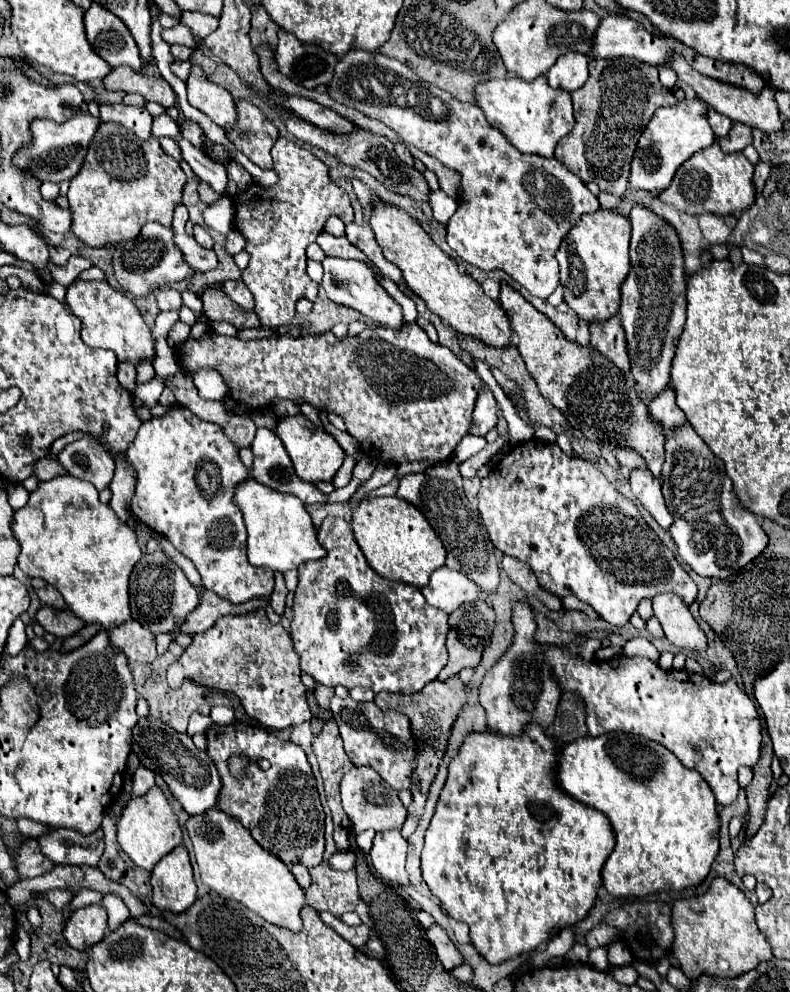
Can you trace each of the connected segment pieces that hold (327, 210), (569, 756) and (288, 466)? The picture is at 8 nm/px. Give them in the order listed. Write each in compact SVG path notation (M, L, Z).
M280 136L274 144L274 172L278 174L278 182L270 188L264 188L256 182L252 182L244 192L238 192L232 196L234 200L234 228L244 236L246 246L244 252L250 254L248 268L244 270L242 282L252 290L256 308L254 312L258 314L262 326L266 328L280 328L292 322L296 310L296 300L298 298L308 298L316 300L318 296L318 284L310 280L306 274L306 246L316 240L316 236L324 230L324 224L330 216L338 216L342 220L354 220L354 210L350 204L348 194L336 186L330 178L328 166L318 160L310 150L298 146L294 140Z
M612 732L602 736L586 736L570 742L558 756L558 784L576 800L600 810L608 816L614 834L616 848L602 868L604 888L612 896L640 898L662 890L684 890L698 886L710 872L710 866L718 854L718 806L708 782L680 764L680 760L664 748L660 742Z
M258 428L256 438L252 442L252 452L254 452L254 466L250 474L260 484L266 484L278 492L294 494L304 504L330 502L330 496L324 496L322 492L318 492L314 484L306 484L296 476L282 440L272 430Z

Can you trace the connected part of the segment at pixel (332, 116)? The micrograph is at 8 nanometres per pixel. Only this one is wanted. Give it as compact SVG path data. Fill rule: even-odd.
M284 96L282 106L292 110L302 120L308 120L308 122L312 122L320 128L326 128L334 134L350 134L354 128L354 124L350 120L342 118L338 112L334 112L314 100L302 98L302 96Z

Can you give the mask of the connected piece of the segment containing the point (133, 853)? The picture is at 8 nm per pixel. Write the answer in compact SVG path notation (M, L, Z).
M158 786L148 790L144 796L132 798L126 804L122 818L118 820L118 842L122 850L130 856L130 860L146 870L152 870L160 858L164 858L168 852L172 852L176 846L182 844L182 830L178 824L178 816L174 814L172 804L166 800L164 792Z

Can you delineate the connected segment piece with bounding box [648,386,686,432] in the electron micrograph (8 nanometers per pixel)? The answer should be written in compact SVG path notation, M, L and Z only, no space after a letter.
M672 386L664 388L664 392L660 392L660 394L648 404L648 408L650 408L652 418L658 420L658 422L662 422L662 426L664 426L666 432L686 422L684 412L676 406L676 392L674 392Z

